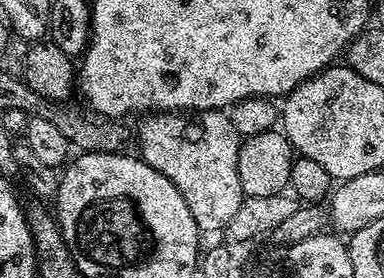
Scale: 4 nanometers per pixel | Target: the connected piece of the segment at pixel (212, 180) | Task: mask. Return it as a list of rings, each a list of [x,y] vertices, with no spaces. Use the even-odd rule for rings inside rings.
[[[225,110],[150,113],[139,123],[142,123],[138,127],[141,159],[180,189],[199,232],[225,232],[244,198],[238,168],[240,136],[229,114]]]

